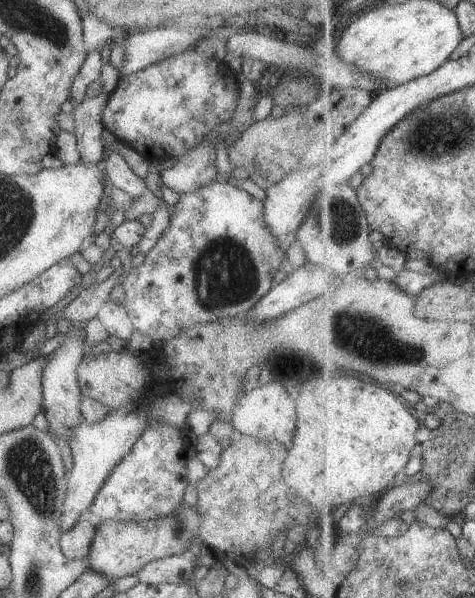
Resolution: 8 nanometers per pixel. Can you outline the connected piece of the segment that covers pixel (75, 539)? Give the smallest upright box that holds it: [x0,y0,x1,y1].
[59,515,96,562]

